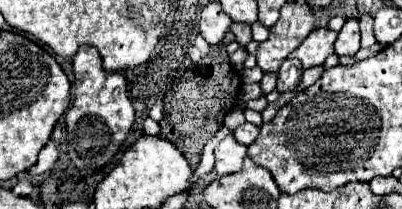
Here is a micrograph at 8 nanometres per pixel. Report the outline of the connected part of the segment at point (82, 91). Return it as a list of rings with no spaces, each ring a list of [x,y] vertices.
[[[81,46],[79,54],[73,58],[75,86],[73,104],[65,114],[65,128],[69,138],[69,158],[77,170],[97,172],[113,160],[123,142],[127,140],[135,110],[127,96],[127,82],[119,72],[105,72],[101,68],[101,56],[93,46]]]

